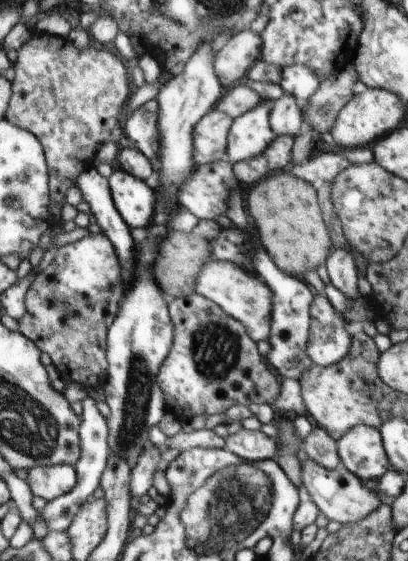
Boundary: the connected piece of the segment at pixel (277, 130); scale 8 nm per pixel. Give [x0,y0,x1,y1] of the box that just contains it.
[269,93,306,137]

